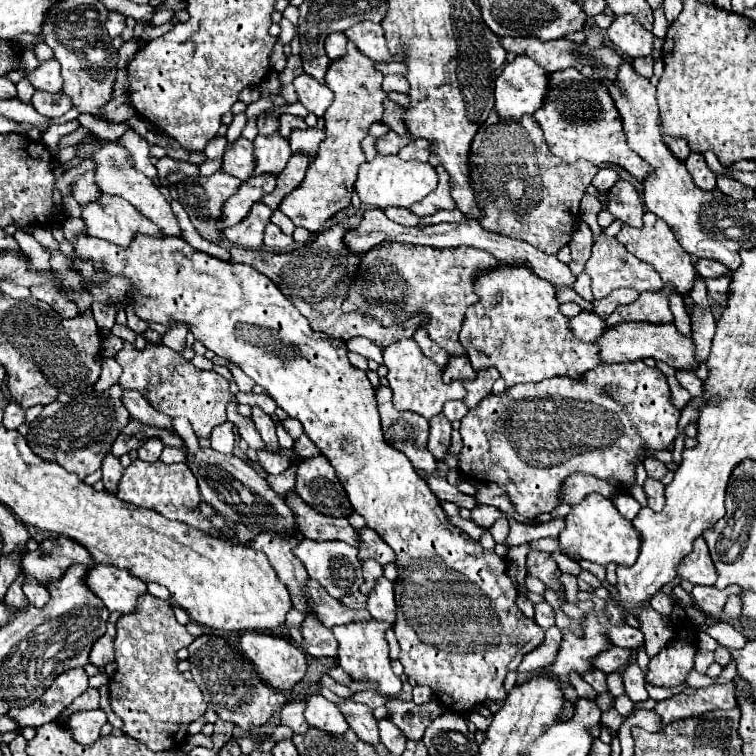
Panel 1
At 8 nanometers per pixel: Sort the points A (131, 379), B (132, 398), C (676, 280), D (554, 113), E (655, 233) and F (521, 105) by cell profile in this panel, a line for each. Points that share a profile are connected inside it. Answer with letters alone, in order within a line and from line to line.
A
B
C E
D
F

